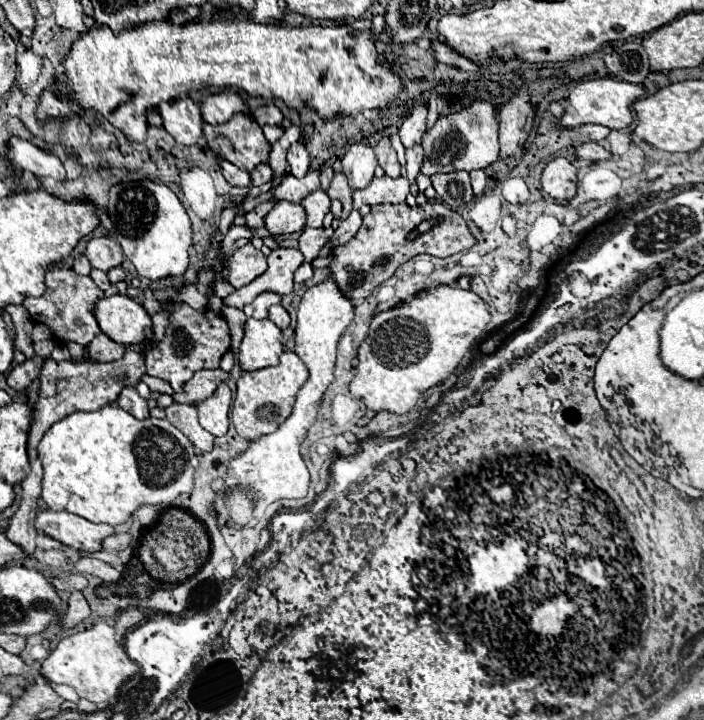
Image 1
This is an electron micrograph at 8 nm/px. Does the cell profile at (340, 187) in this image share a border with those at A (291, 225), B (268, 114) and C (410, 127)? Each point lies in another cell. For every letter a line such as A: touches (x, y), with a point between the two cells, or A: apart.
A: apart
B: apart
C: apart

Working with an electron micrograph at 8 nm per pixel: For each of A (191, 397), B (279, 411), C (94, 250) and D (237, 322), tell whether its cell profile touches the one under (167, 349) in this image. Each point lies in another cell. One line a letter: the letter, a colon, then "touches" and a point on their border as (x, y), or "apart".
A: touches (193, 376)
B: apart
C: apart
D: touches (228, 328)

